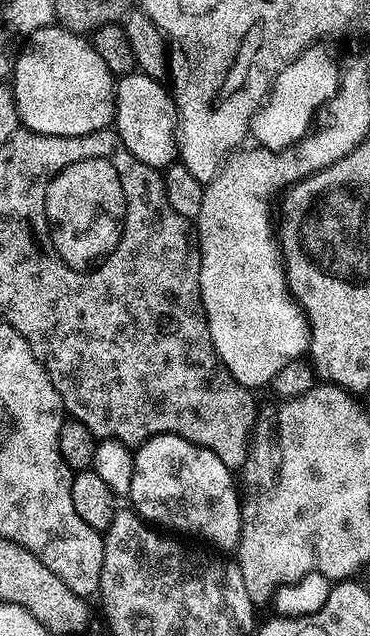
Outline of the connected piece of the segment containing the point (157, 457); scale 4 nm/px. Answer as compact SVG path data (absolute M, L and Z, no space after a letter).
M155 435L150 441L136 446L133 454L131 491L127 501L133 512L154 527L178 529L179 532L190 533L191 536L198 537L217 549L233 551L241 541L242 502L239 489L233 486L233 477L234 470L227 468L223 459L215 455L215 451L207 451L179 435Z

